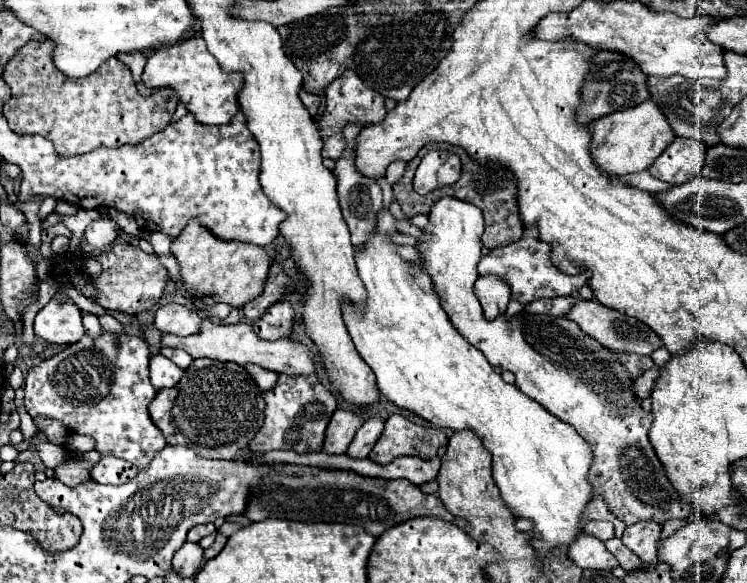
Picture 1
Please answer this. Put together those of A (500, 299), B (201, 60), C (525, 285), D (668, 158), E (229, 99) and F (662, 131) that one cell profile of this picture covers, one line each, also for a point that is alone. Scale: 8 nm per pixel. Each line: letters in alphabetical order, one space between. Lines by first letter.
A
B E
C
D
F

